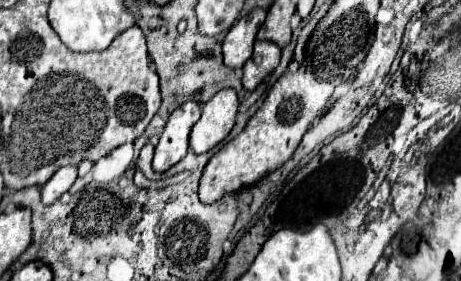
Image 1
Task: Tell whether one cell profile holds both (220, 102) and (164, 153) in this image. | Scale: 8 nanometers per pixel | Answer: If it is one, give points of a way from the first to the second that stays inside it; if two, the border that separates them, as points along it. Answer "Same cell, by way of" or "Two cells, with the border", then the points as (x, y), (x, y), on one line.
Two cells, with the border (190, 148), (189, 135), (191, 129), (194, 127), (194, 124), (201, 118), (202, 104)

